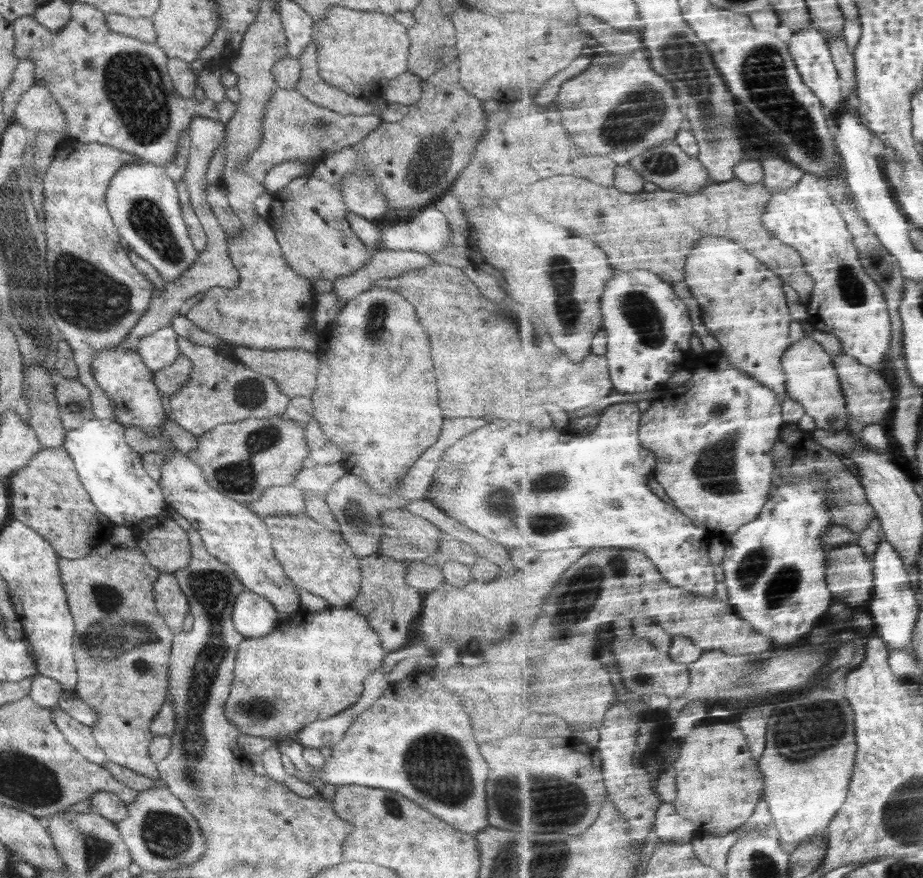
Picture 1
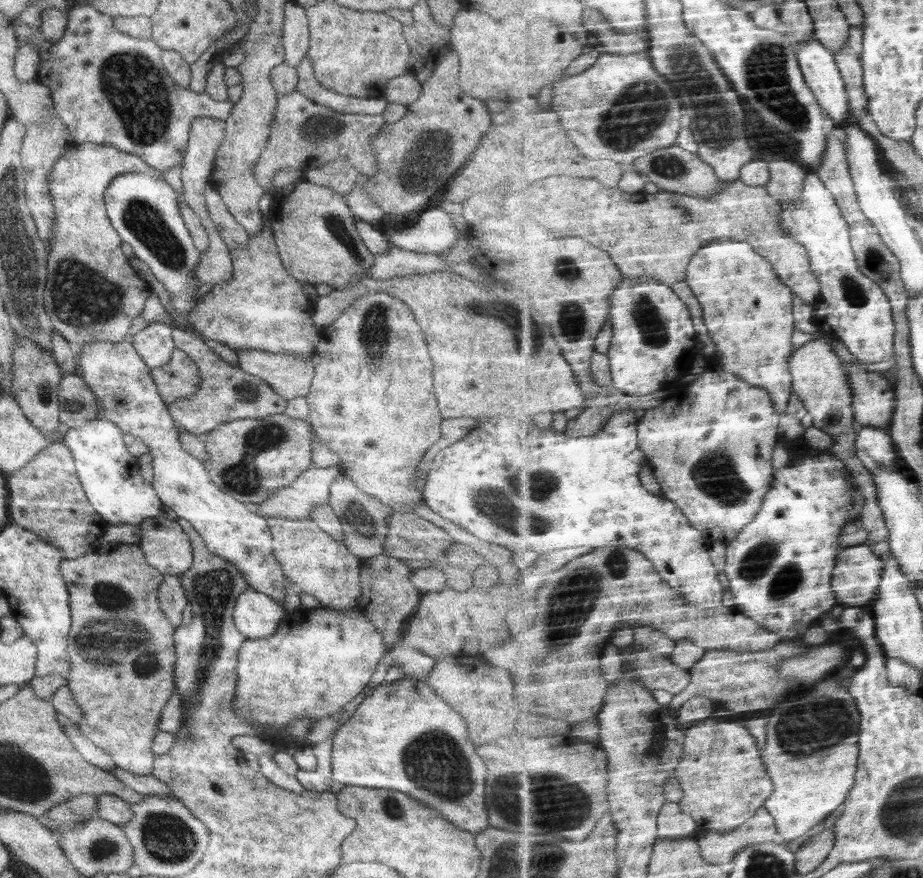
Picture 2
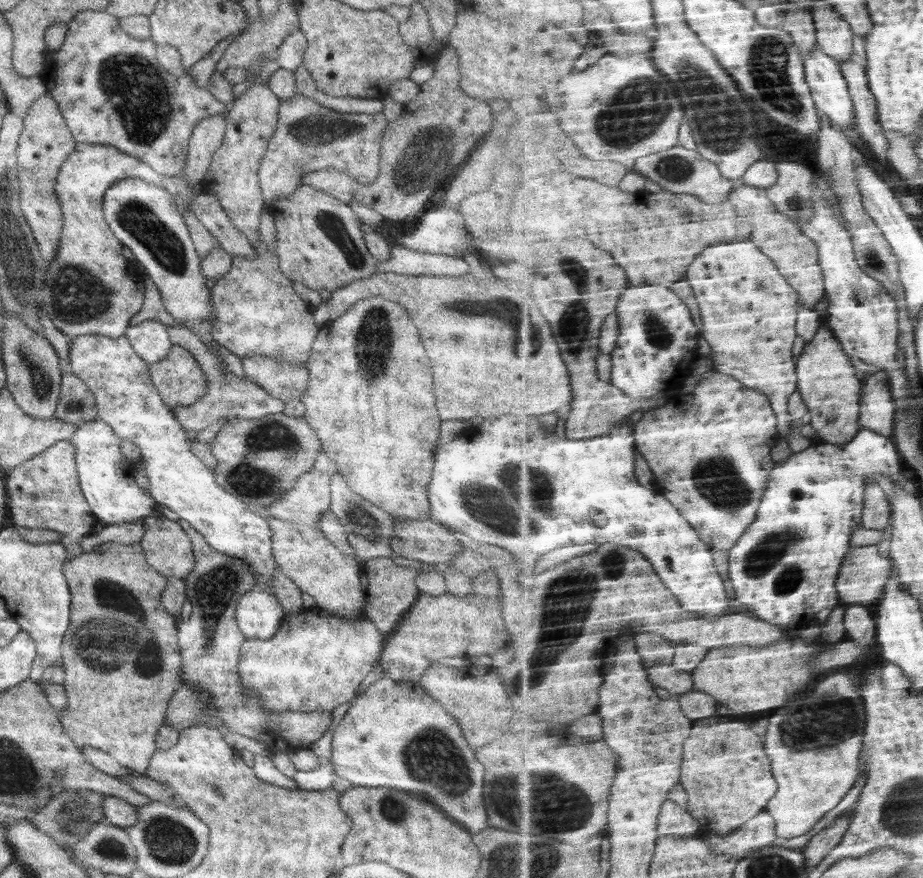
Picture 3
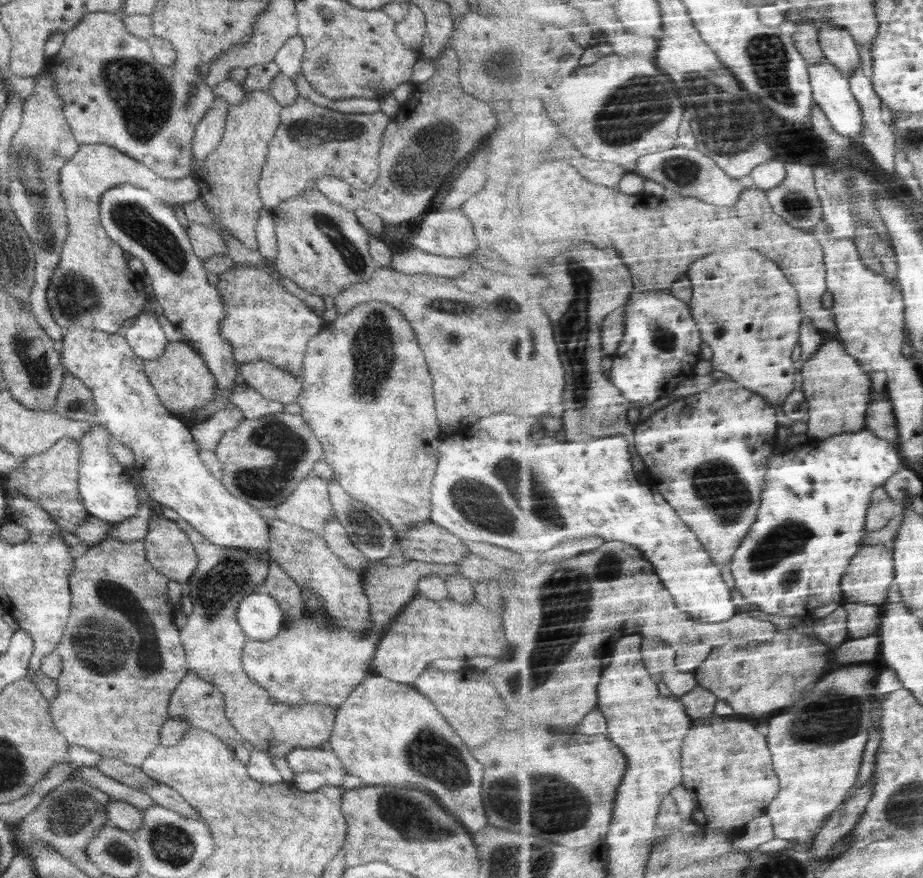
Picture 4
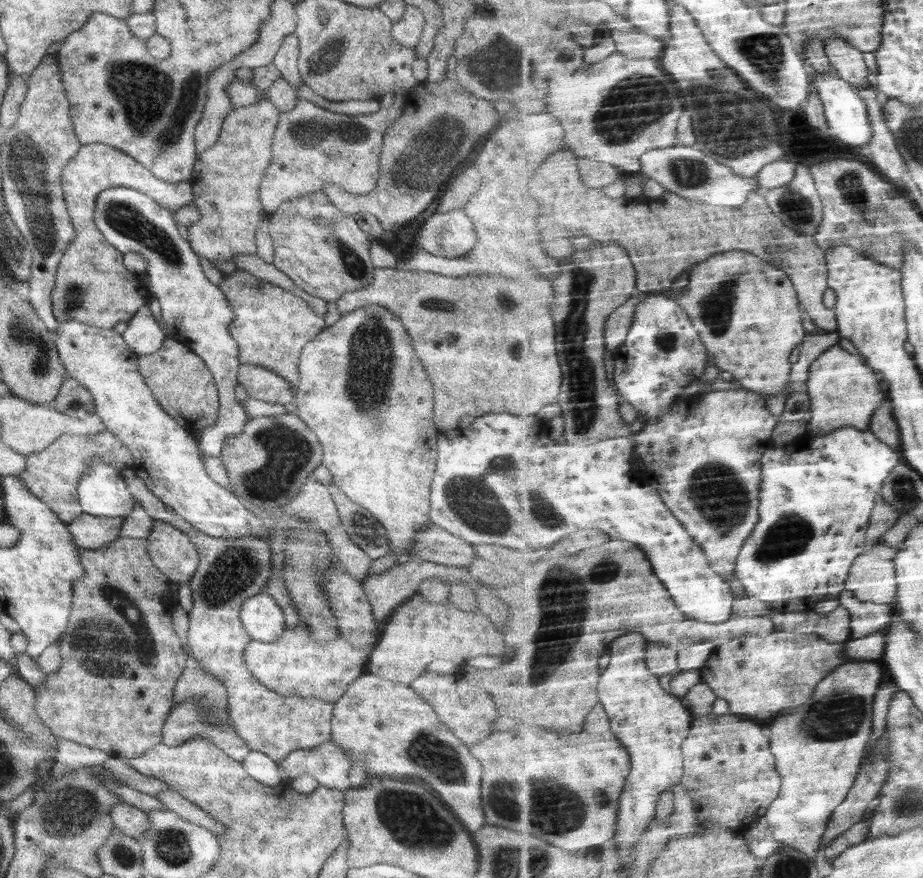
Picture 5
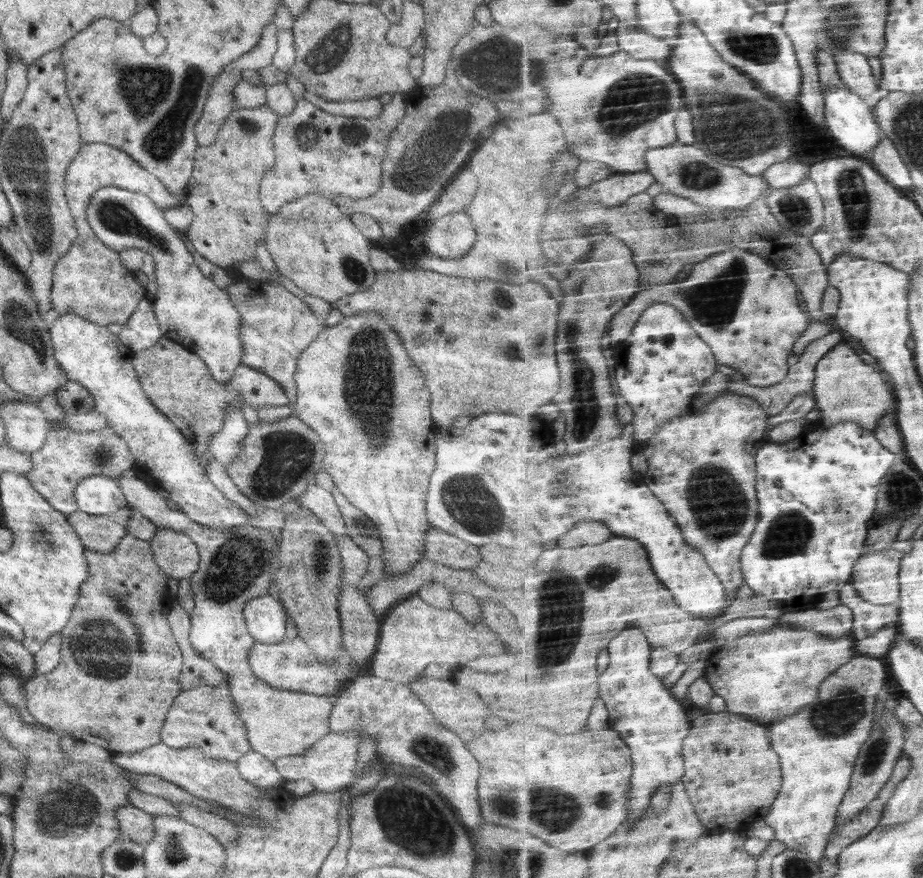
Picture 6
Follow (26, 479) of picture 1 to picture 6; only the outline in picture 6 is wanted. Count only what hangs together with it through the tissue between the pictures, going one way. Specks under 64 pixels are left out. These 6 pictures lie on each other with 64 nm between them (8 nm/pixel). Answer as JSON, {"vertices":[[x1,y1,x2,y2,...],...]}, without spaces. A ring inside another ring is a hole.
{"vertices":[[49,394,38,404,38,408,49,418,51,428,44,446,30,454,31,469,25,473,30,484,65,517,78,510,75,501,75,488,86,477,105,474,116,479,127,470,134,469,134,455,125,440,118,436,109,426,92,432,78,432,69,426,63,426,63,418,68,416,59,405,57,396]]}

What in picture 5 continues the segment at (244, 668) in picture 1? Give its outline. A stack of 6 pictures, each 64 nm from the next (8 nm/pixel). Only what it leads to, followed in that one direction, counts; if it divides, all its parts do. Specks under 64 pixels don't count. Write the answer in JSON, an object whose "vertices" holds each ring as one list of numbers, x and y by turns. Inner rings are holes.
{"vertices":[[300,622,294,630,286,629,276,642,259,642,251,640,244,652,246,668,260,684,266,688,283,694,284,696,299,696,300,698,319,698,326,702,336,702,346,692,346,688,352,685,358,676,366,672,369,654,360,648,354,648,350,642,346,642,342,636,334,638,332,642,318,644,310,638,310,630,304,622]]}

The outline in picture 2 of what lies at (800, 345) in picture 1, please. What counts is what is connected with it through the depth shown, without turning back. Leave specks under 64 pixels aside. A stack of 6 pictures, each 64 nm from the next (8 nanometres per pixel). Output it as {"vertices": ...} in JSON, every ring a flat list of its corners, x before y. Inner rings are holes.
{"vertices":[[814,339,802,345,789,360,790,372,793,374,794,392,800,396,810,415,814,418,814,426,831,434,837,444,832,448,844,462,847,462,849,470,853,472,857,484,863,490,866,497,865,515,863,525,870,533,867,544,873,546,878,555,892,553,884,509,879,503,879,492,871,470,864,466,864,462,856,455,856,432,854,422,857,421,854,413,854,391,849,379,849,372,845,369,845,363,836,354,828,339]]}

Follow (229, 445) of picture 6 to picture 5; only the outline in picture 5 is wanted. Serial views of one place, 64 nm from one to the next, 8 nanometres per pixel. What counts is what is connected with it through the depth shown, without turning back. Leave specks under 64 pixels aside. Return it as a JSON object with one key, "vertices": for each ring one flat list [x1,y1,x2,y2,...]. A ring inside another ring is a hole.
{"vertices":[[110,187,98,193,97,196,98,199,94,203,93,217,98,230,118,252,137,252,146,258,148,261,146,274,149,276,149,281,146,283,147,289,150,295,159,303,160,314,164,324,171,332,170,337,194,351,194,354,197,354,207,364,208,370,213,374,219,394,220,410,218,410,217,420,213,426,196,431,195,438,198,441,202,455,219,458,226,438,233,438,234,435,240,434,246,421,250,419,234,396,234,388,239,384,237,374,241,362,238,360,238,344,230,336,229,331,229,324,235,317,231,306,224,293,220,290,219,285,212,284,206,278,202,266,198,262,199,256,192,250,183,229,172,218,170,211,164,210,150,196,130,187]]}

